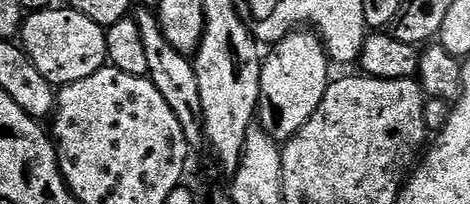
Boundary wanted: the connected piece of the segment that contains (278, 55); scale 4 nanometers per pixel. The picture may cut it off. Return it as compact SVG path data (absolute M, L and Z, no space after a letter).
M296 30L280 40L263 57L258 125L275 141L293 139L301 126L313 118L317 106L321 106L321 98L325 98L325 90L333 76L330 67L327 49L314 31Z

